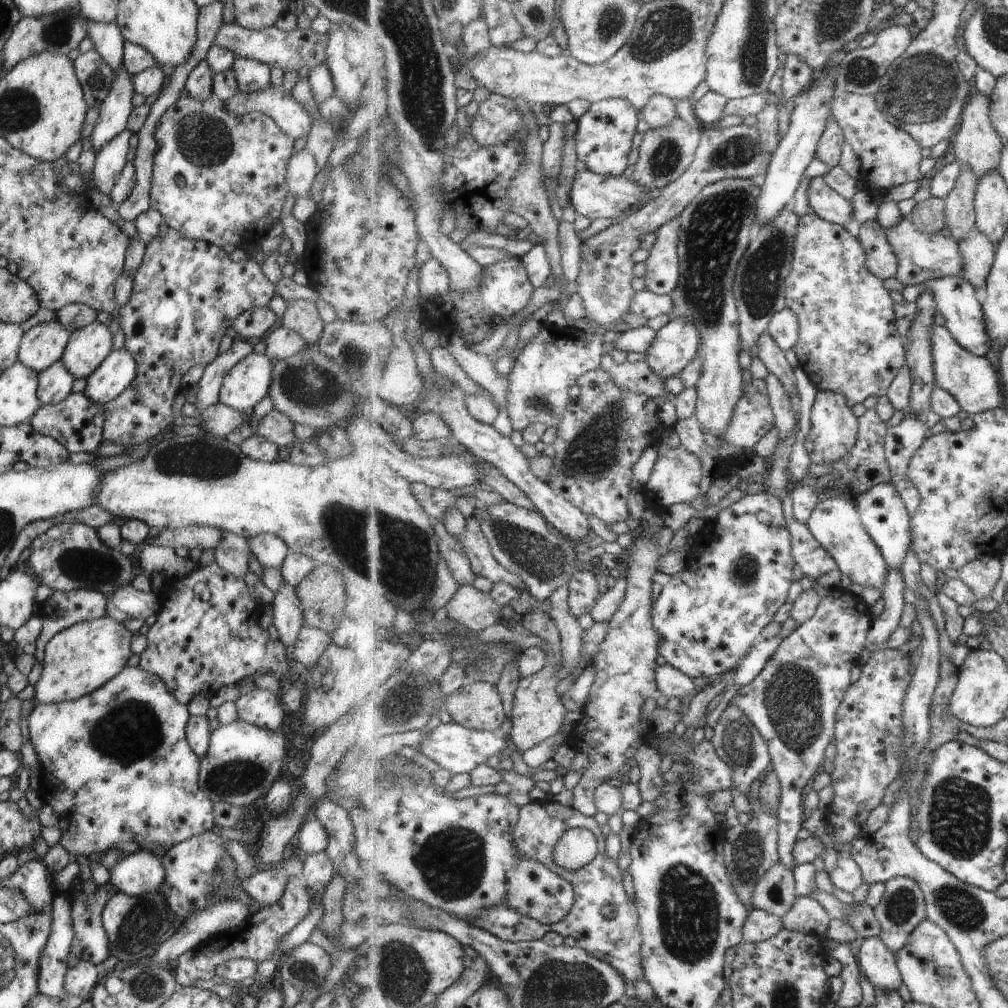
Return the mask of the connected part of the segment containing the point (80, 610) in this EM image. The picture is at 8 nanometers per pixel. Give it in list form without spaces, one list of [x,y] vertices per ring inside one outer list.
[[[75,589],[70,591],[53,591],[51,596],[40,604],[37,613],[42,622],[42,629],[39,636],[34,640],[36,649],[32,656],[42,664],[44,648],[54,634],[61,632],[64,628],[71,626],[79,621],[90,621],[106,614],[106,596],[96,590]]]

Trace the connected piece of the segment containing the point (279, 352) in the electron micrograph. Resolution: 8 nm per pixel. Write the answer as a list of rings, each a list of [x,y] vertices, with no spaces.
[[[276,323],[262,339],[265,341],[264,355],[268,359],[281,360],[307,346],[294,330],[287,330],[279,323]]]

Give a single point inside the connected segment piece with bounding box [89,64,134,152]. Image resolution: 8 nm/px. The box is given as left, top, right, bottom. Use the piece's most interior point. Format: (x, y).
(113, 112)

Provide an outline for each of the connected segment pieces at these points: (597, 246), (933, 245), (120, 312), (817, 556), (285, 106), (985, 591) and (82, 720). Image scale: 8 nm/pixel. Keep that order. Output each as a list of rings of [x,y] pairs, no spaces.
[[[741,124],[724,129],[704,127],[695,160],[681,178],[668,184],[658,197],[649,201],[639,212],[585,240],[576,290],[583,300],[587,318],[599,326],[613,328],[613,324],[621,322],[623,316],[630,313],[630,302],[636,293],[631,286],[631,280],[635,278],[635,262],[631,260],[631,254],[639,248],[639,239],[643,234],[654,233],[663,223],[680,217],[703,188],[710,184],[732,178],[767,176],[771,159],[772,154],[766,151],[757,124]]]
[[[909,216],[904,217],[894,229],[886,230],[886,233],[895,254],[898,255],[899,270],[894,279],[904,288],[922,285],[931,279],[964,276],[964,258],[957,240],[943,235],[923,233]]]
[[[163,223],[160,224],[156,236],[148,239],[145,243],[145,251],[142,256],[142,263],[139,265],[139,268],[132,276],[131,294],[129,295],[127,302],[125,302],[123,306],[120,306],[116,310],[116,316],[114,317],[114,319],[117,320],[118,328],[121,328],[121,330],[124,332],[123,348],[127,352],[131,353],[131,356],[134,358],[136,367],[135,376],[131,379],[131,382],[127,385],[127,388],[125,388],[121,394],[118,394],[115,398],[112,398],[109,402],[104,404],[104,419],[102,422],[101,442],[113,442],[113,444],[119,444],[119,446],[124,447],[137,446],[137,444],[147,442],[149,438],[155,436],[158,433],[161,433],[161,431],[167,428],[169,424],[174,423],[171,408],[173,408],[173,398],[175,398],[176,394],[182,391],[180,386],[181,376],[183,376],[183,374],[185,374],[189,368],[193,368],[195,365],[204,367],[208,362],[211,362],[211,360],[213,360],[213,358],[219,354],[217,352],[219,341],[221,340],[221,337],[225,335],[225,330],[232,326],[234,318],[248,308],[267,305],[273,294],[273,284],[271,284],[265,275],[263,275],[260,265],[256,264],[247,256],[244,260],[233,262],[231,259],[229,259],[229,254],[225,253],[225,251],[223,251],[220,246],[205,241],[186,239],[176,230],[170,229]]]
[[[790,488],[785,498],[781,500],[786,514],[786,521],[792,534],[792,554],[794,562],[803,574],[812,578],[820,585],[824,584],[827,572],[839,570],[838,562],[833,555],[815,538],[807,523],[795,520],[793,516],[793,500]]]
[[[269,84],[263,90],[244,93],[237,92],[224,102],[227,112],[242,115],[249,111],[259,111],[270,116],[275,124],[293,140],[305,137],[312,120],[309,113],[295,99],[286,94],[281,85]]]
[[[985,555],[964,566],[960,573],[960,578],[971,587],[975,596],[985,600],[993,596],[997,580],[1001,578],[1001,562],[995,556]]]
[[[123,667],[113,678],[104,682],[99,688],[83,695],[74,701],[59,701],[56,703],[36,703],[27,716],[28,739],[36,752],[36,759],[40,765],[39,784],[37,790],[41,794],[44,804],[50,804],[57,818],[63,822],[67,829],[60,837],[59,843],[70,856],[91,855],[92,852],[105,851],[109,845],[117,842],[140,842],[155,844],[173,844],[184,841],[193,835],[212,828],[214,814],[212,803],[198,789],[198,756],[191,750],[184,737],[184,726],[188,719],[188,708],[177,702],[175,697],[166,689],[163,681],[153,673],[149,674],[137,667]]]

